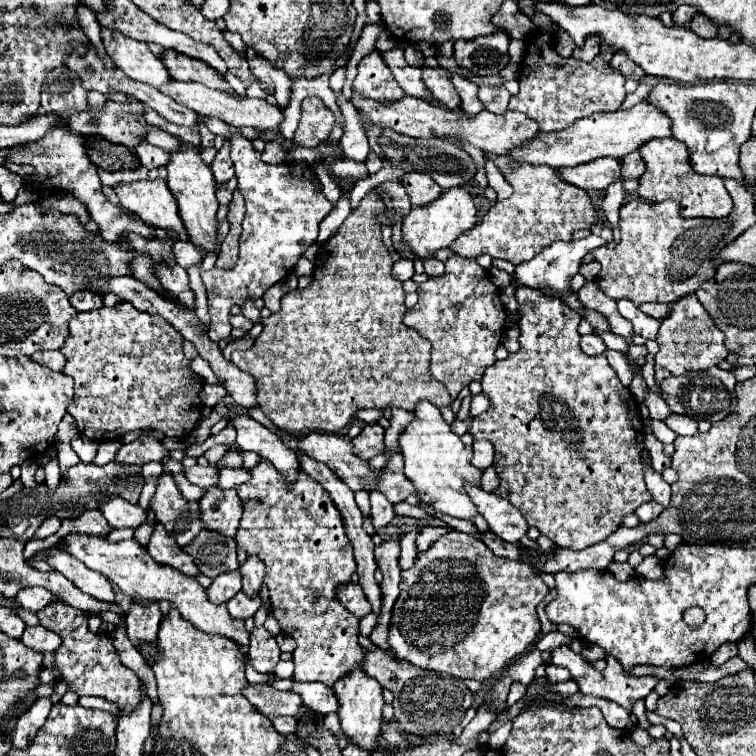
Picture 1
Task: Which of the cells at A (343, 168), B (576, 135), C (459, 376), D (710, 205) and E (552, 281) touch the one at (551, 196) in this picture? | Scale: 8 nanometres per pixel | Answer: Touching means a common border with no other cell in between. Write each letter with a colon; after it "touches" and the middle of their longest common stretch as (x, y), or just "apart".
A: apart
B: touches (530, 164)
C: touches (464, 256)
D: apart
E: touches (542, 249)

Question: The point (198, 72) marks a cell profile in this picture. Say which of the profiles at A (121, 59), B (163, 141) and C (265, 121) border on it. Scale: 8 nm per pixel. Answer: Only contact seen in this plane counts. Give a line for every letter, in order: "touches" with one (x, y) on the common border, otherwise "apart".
A: touches (167, 70)
B: apart
C: touches (210, 88)

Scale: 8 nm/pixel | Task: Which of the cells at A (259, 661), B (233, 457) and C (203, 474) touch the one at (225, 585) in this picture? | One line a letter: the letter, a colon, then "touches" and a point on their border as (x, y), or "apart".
A: apart
B: apart
C: apart

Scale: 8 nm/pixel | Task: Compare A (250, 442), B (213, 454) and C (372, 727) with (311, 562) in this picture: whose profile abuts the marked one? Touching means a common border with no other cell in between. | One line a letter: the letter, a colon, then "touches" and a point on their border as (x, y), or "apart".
A: touches (279, 472)
B: apart
C: touches (345, 674)

